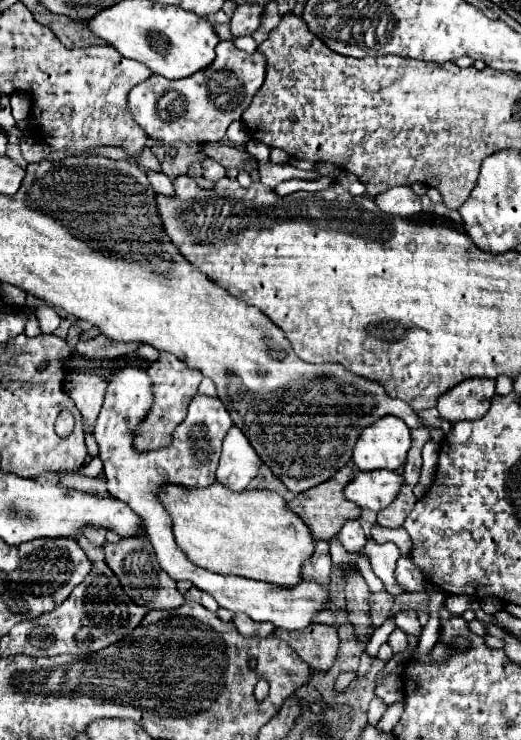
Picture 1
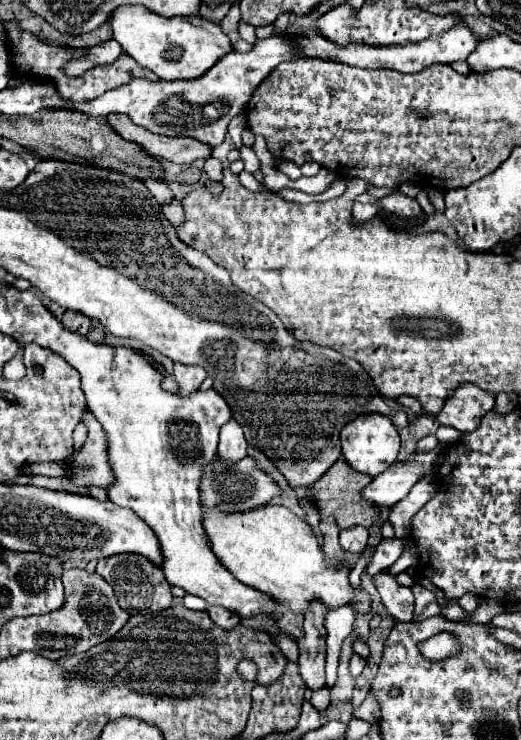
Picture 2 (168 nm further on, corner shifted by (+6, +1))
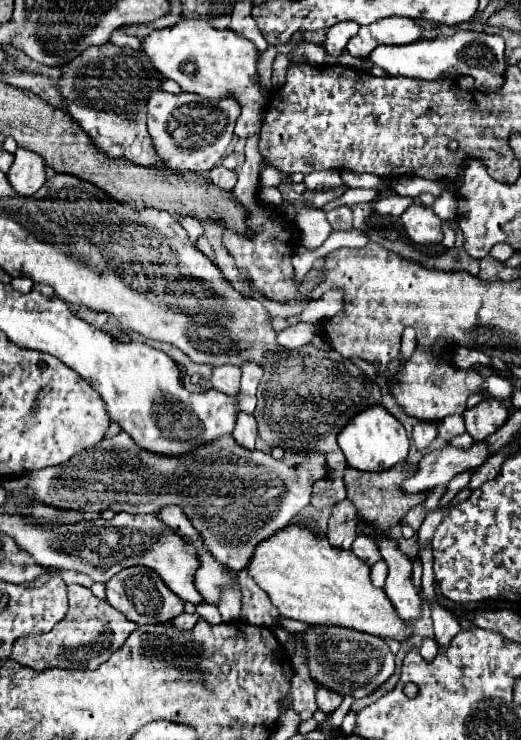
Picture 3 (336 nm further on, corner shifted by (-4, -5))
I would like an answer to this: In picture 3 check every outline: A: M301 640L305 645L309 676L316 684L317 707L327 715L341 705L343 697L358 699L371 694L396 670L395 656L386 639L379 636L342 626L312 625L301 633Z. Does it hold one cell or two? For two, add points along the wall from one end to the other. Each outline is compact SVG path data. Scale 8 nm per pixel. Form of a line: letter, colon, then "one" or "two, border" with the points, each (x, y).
A: two, border (316, 684), (322, 684), (342, 697)

